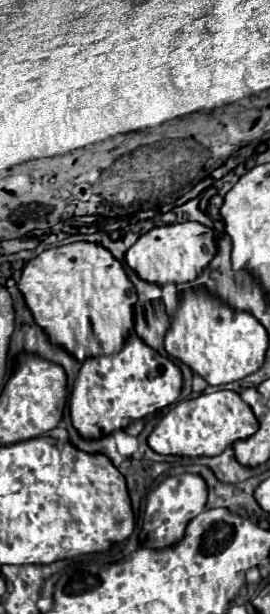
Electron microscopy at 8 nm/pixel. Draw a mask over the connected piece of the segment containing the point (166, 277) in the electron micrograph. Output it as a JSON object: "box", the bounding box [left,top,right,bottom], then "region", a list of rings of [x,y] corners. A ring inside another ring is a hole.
{"box":[125,221,217,285],"region":[[[187,221],[187,223],[177,223],[177,225],[153,227],[151,231],[143,233],[135,241],[135,245],[127,251],[125,261],[133,271],[137,271],[141,279],[149,283],[165,285],[165,283],[193,281],[209,265],[215,253],[217,253],[215,231],[197,221]]]}

